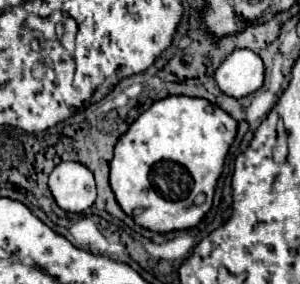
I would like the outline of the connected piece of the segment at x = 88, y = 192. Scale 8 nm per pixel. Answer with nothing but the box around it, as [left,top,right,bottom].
[49,162,95,212]

